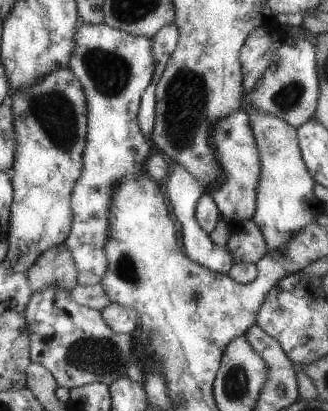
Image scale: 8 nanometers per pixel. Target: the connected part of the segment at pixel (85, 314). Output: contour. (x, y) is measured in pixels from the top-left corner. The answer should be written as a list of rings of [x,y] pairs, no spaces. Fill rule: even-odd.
[[[51,286],[41,291],[34,291],[24,314],[30,331],[30,359],[51,372],[59,386],[65,386],[70,390],[91,382],[111,385],[119,377],[127,375],[126,371],[133,361],[135,363],[138,361],[131,350],[131,334],[113,331],[113,328],[109,327],[102,318],[102,311],[80,306],[71,299],[70,290]]]

